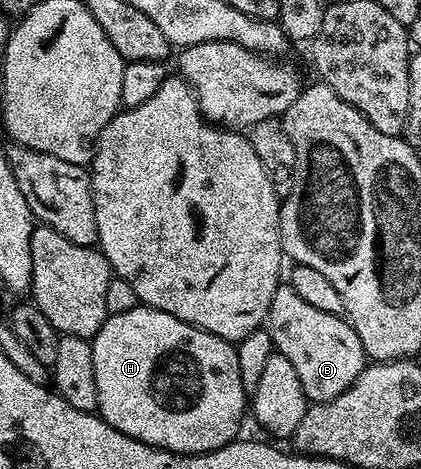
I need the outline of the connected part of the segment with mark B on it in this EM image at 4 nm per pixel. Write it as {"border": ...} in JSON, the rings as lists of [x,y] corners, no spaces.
{"border":[[[288,283],[278,284],[271,299],[267,328],[273,348],[284,355],[295,367],[299,383],[303,383],[306,402],[330,401],[347,391],[359,379],[367,358],[359,335],[344,316],[319,311],[304,299],[299,299]]]}

